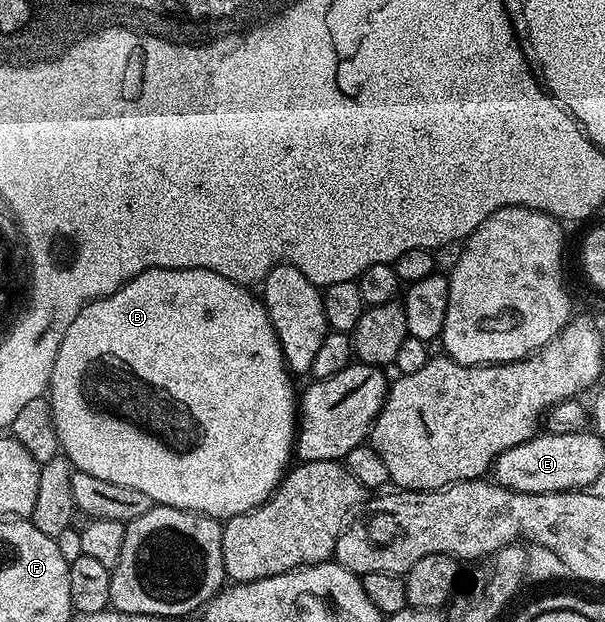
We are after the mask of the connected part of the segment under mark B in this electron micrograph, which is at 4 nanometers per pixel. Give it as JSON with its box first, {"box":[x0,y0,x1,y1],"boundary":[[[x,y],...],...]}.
{"box":[46,266,298,520],"boundary":[[[149,266],[113,294],[86,304],[82,312],[74,316],[70,328],[66,328],[66,336],[62,336],[58,356],[54,360],[52,381],[48,383],[46,391],[46,397],[52,404],[54,428],[58,432],[63,457],[69,458],[75,469],[90,472],[90,476],[98,476],[98,480],[146,492],[146,496],[150,496],[152,503],[158,506],[194,510],[217,520],[227,520],[261,506],[276,491],[294,458],[298,390],[292,387],[293,375],[284,362],[280,341],[270,324],[263,301],[257,295],[255,298],[252,292],[247,286],[226,280],[226,276],[218,276],[218,272],[202,268],[167,270]]]}

